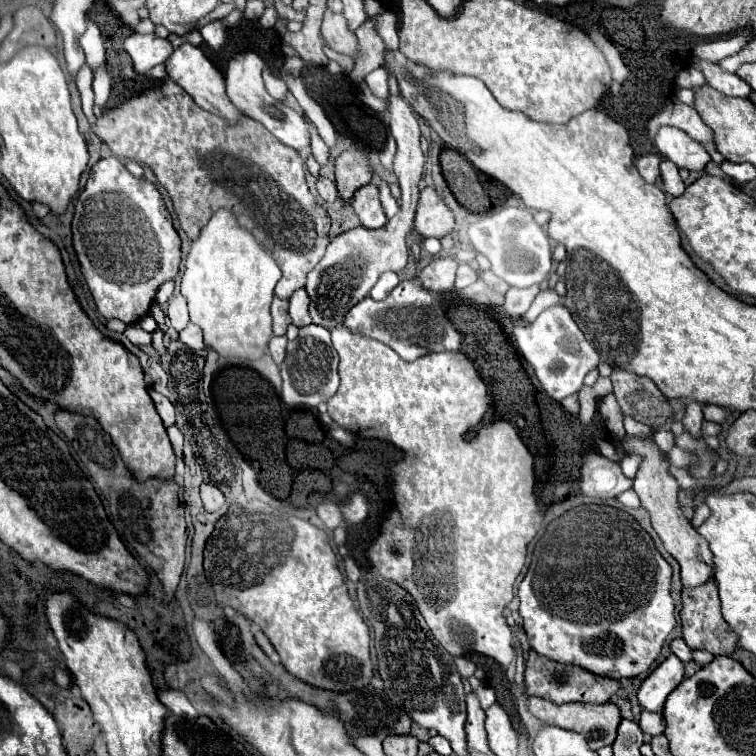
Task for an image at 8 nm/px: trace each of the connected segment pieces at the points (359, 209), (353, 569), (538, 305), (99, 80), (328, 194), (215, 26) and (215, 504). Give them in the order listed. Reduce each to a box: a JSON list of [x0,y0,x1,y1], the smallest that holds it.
[[352,184,386,228],[344,558,362,582],[522,290,560,322],[94,64,110,108],[316,176,338,202],[200,20,226,50],[200,482,224,512]]

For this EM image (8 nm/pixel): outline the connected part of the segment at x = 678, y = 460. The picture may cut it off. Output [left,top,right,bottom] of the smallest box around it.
[668,446,692,468]

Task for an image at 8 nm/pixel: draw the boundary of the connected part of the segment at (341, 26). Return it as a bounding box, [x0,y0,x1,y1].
[322,8,358,56]

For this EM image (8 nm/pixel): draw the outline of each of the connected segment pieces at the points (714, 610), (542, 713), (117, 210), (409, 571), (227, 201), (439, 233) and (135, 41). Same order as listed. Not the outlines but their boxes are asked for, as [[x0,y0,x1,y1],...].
[[680,580,738,654],[528,696,622,750],[72,158,182,324],[328,324,542,666],[94,78,330,300],[414,188,454,238],[124,34,174,74]]

